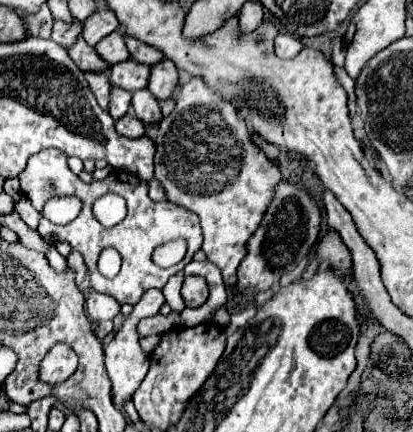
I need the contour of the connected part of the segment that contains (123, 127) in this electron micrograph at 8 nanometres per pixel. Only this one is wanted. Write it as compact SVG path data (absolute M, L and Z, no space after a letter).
M126 114L120 120L116 120L116 130L118 130L118 134L122 134L126 138L144 136L144 124L134 114Z

